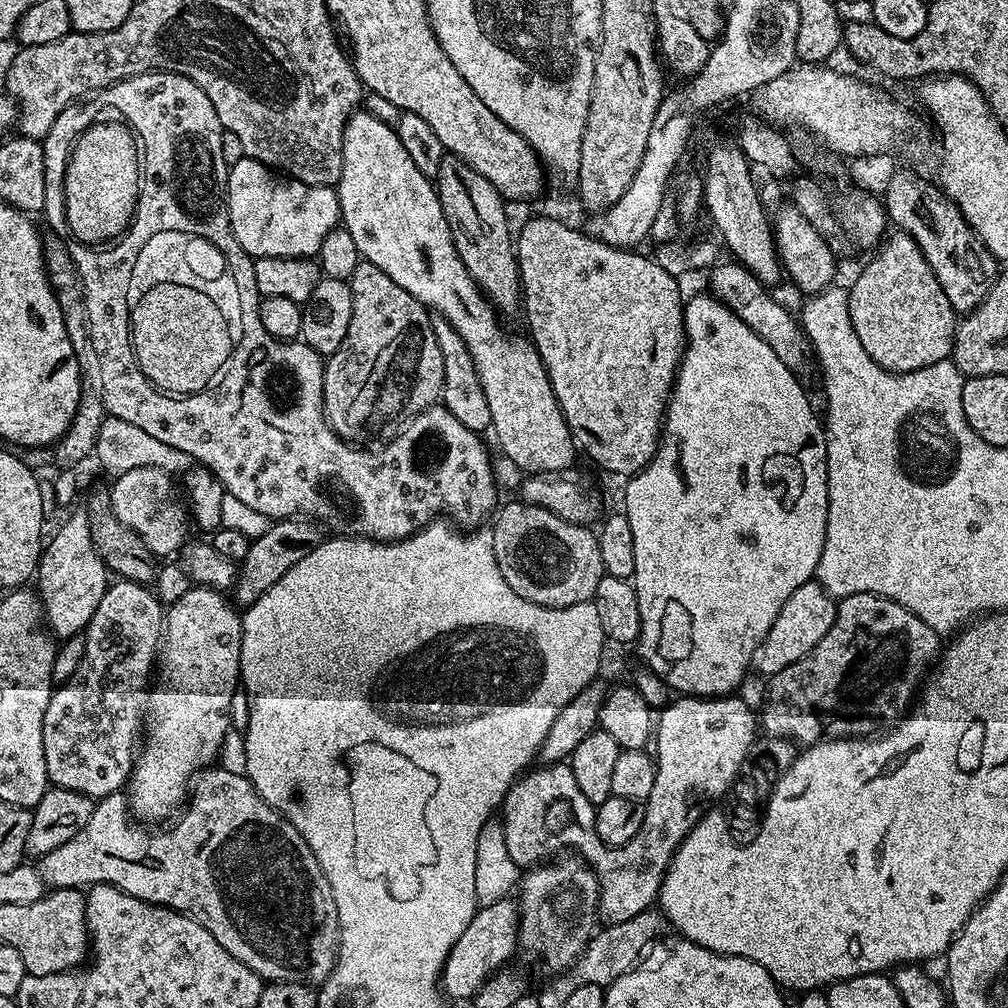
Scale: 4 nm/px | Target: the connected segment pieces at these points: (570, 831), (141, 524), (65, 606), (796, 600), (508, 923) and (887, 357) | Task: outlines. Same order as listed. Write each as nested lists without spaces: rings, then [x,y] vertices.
[[[736,694],[711,698],[681,695],[659,713],[654,724],[656,777],[654,794],[646,801],[646,826],[641,828],[640,833],[634,838],[630,838],[630,842],[623,848],[611,848],[602,842],[602,838],[598,838],[596,809],[588,801],[586,794],[578,790],[578,781],[574,779],[571,767],[567,763],[544,764],[533,772],[525,771],[508,789],[502,805],[502,813],[504,812],[502,823],[506,834],[506,847],[510,849],[510,858],[514,858],[514,862],[521,870],[531,870],[561,854],[571,853],[568,851],[573,848],[576,851],[573,853],[578,854],[579,859],[583,860],[598,878],[603,911],[622,912],[620,914],[623,919],[634,918],[643,912],[659,897],[660,887],[668,872],[672,855],[711,805],[708,803],[731,789],[747,751],[758,737],[757,713],[755,716],[751,706],[738,697]]]
[[[138,466],[138,470],[126,470],[126,474],[111,481],[110,495],[118,522],[122,522],[122,526],[130,526],[130,530],[134,530],[134,534],[146,542],[152,555],[157,558],[175,557],[172,555],[175,552],[177,555],[189,539],[190,512],[178,491],[177,481],[175,484],[172,480],[175,479],[161,468]]]
[[[83,510],[73,511],[66,526],[55,535],[54,540],[43,545],[36,567],[34,588],[39,595],[47,627],[57,637],[60,635],[61,641],[81,635],[94,610],[98,610],[98,602],[102,602],[109,583],[110,573],[94,546],[86,514]]]
[[[818,582],[798,586],[798,590],[794,590],[794,594],[786,598],[786,606],[782,606],[778,618],[774,620],[774,626],[770,626],[770,634],[766,634],[761,642],[754,661],[755,671],[760,671],[764,678],[771,678],[778,674],[778,670],[786,670],[786,666],[810,654],[810,650],[814,650],[814,646],[822,642],[826,630],[830,630],[830,626],[834,624],[836,606],[837,601]]]
[[[515,899],[499,900],[493,904],[477,907],[474,918],[462,938],[454,944],[444,963],[442,991],[449,1001],[471,1001],[481,986],[494,973],[509,963],[512,951],[520,943],[520,906]]]
[[[896,230],[893,231],[893,233],[893,236],[891,233],[891,235],[883,241],[882,247],[875,253],[875,255],[877,254],[876,258],[870,261],[869,264],[857,274],[856,281],[850,284],[848,288],[850,322],[854,326],[854,334],[858,334],[858,342],[862,342],[866,354],[870,354],[870,358],[874,358],[874,362],[878,362],[878,366],[882,366],[888,372],[913,372],[914,370],[922,370],[926,366],[934,366],[934,362],[942,362],[951,357],[952,343],[956,337],[958,314],[950,306],[950,298],[946,298],[946,293],[943,292],[942,286],[938,286],[938,278],[934,278],[934,270],[930,270],[930,262],[926,262],[922,250],[918,250],[918,242],[914,242],[914,238],[910,238],[910,234],[906,234],[905,232]]]

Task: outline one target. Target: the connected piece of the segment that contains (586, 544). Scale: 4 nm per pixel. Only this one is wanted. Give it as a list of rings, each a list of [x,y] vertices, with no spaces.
[[[515,503],[508,504],[505,508],[503,505],[495,513],[496,525],[491,525],[490,528],[494,558],[498,562],[502,578],[506,578],[506,586],[510,586],[514,594],[547,608],[565,608],[589,603],[595,597],[598,582],[606,574],[602,566],[602,554],[598,550],[596,532],[583,524],[566,522],[558,518],[558,514],[550,514],[550,510],[544,510],[533,504]]]

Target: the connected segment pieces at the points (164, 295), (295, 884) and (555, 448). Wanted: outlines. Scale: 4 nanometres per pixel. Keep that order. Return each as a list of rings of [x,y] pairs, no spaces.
[[[147,72],[110,85],[109,88],[103,89],[103,96],[110,107],[117,108],[125,116],[123,119],[137,141],[142,139],[142,134],[146,134],[146,138],[150,140],[152,138],[150,132],[154,132],[154,128],[158,128],[160,124],[154,120],[162,120],[168,132],[176,130],[176,134],[184,134],[186,130],[190,130],[190,146],[196,146],[196,194],[190,194],[188,212],[184,212],[184,204],[178,204],[178,206],[176,204],[144,204],[144,212],[134,212],[127,231],[111,246],[93,246],[76,242],[68,249],[84,287],[84,305],[92,335],[90,348],[91,351],[96,351],[96,364],[100,367],[100,400],[104,403],[103,411],[114,418],[122,418],[122,422],[131,422],[134,426],[139,426],[142,430],[146,430],[146,434],[158,438],[158,442],[166,442],[166,446],[174,446],[174,450],[182,450],[182,454],[190,454],[197,465],[207,468],[216,477],[227,495],[238,498],[238,502],[250,506],[253,510],[258,510],[258,514],[266,514],[272,522],[307,518],[316,521],[327,531],[329,528],[332,531],[329,533],[332,534],[385,542],[407,540],[427,524],[433,523],[439,517],[436,516],[439,512],[445,512],[449,516],[445,517],[453,525],[464,530],[472,530],[483,525],[480,523],[488,515],[489,519],[498,508],[496,476],[492,473],[492,460],[488,457],[483,442],[480,441],[483,439],[477,433],[466,430],[466,426],[462,426],[462,422],[458,422],[458,418],[454,418],[454,414],[450,414],[450,410],[446,410],[443,403],[437,402],[431,408],[422,410],[417,416],[412,417],[401,427],[404,429],[381,452],[363,452],[360,446],[353,446],[349,441],[341,440],[324,417],[322,382],[325,361],[320,353],[299,339],[276,340],[270,334],[266,334],[266,326],[262,326],[258,307],[254,260],[242,250],[230,226],[228,213],[230,166],[222,158],[222,134],[225,130],[220,125],[220,119],[214,110],[214,102],[206,98],[206,90],[202,90],[202,86],[198,86],[182,74]]]
[[[209,766],[195,777],[190,788],[190,795],[186,800],[186,807],[167,826],[157,827],[160,828],[157,832],[151,832],[148,829],[151,827],[134,819],[123,791],[103,797],[93,807],[90,822],[86,822],[86,826],[81,832],[74,834],[74,838],[70,838],[70,842],[62,842],[62,846],[58,846],[58,850],[50,850],[50,854],[39,857],[35,867],[42,878],[45,889],[83,889],[85,886],[93,884],[112,884],[118,890],[122,890],[134,898],[145,900],[151,904],[159,904],[162,908],[173,908],[176,912],[182,912],[185,916],[197,920],[199,924],[206,926],[206,930],[210,930],[210,934],[214,934],[218,946],[222,946],[222,950],[226,950],[226,954],[238,958],[238,962],[242,962],[254,975],[260,977],[261,981],[307,984],[309,986],[323,985],[336,968],[336,957],[340,955],[340,923],[338,922],[338,906],[334,906],[334,890],[330,886],[330,882],[326,882],[326,874],[322,874],[322,866],[318,862],[314,850],[310,850],[306,838],[302,834],[298,834],[295,826],[281,812],[277,812],[261,798],[256,792],[256,787],[248,781],[247,775],[241,774],[239,771],[237,771],[238,773],[231,772],[228,768],[216,767]]]
[[[367,110],[353,112],[344,131],[342,174],[335,190],[340,197],[343,227],[347,228],[350,238],[354,238],[354,246],[358,246],[361,257],[390,274],[390,278],[394,278],[394,282],[398,282],[406,294],[413,296],[433,313],[446,317],[450,326],[462,334],[462,342],[466,342],[470,358],[474,358],[474,370],[478,370],[482,390],[486,393],[492,419],[491,431],[496,432],[501,450],[521,468],[521,473],[567,473],[572,459],[578,456],[578,449],[558,406],[558,398],[552,389],[546,366],[527,335],[507,332],[500,325],[501,317],[497,309],[481,292],[474,278],[470,278],[466,266],[462,266],[462,258],[458,258],[458,250],[450,234],[450,226],[446,226],[446,214],[442,214],[442,202],[436,193],[435,183],[426,174],[422,174],[418,166],[414,166],[410,154],[406,154],[402,142],[398,142],[395,127],[380,121]]]

